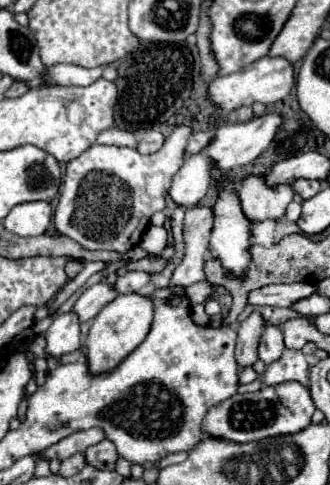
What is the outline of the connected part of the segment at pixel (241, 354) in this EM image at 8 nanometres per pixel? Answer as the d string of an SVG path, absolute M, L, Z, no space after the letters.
M254 311L248 319L240 323L238 345L236 345L236 361L240 367L248 367L258 361L258 341L262 329L264 329L264 319L258 311Z

